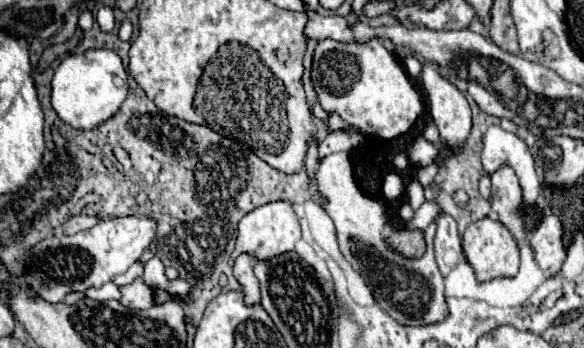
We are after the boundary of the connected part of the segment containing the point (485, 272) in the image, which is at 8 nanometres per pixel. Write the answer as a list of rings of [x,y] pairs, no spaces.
[[[484,217],[476,223],[470,223],[462,237],[462,249],[466,253],[468,263],[474,267],[478,281],[488,281],[494,277],[514,277],[518,273],[520,253],[518,253],[516,239],[500,221]]]

